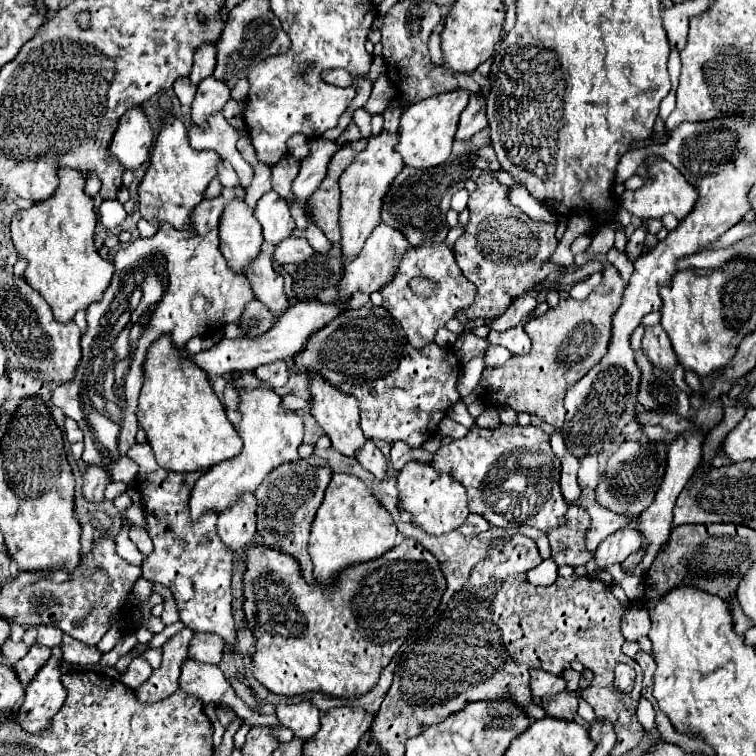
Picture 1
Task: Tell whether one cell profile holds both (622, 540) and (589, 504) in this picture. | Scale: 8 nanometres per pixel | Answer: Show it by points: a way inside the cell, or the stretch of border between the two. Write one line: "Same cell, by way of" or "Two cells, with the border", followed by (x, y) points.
Two cells, with the border (596, 553), (598, 544), (606, 536), (610, 536), (610, 534), (622, 530), (622, 528), (633, 525)

